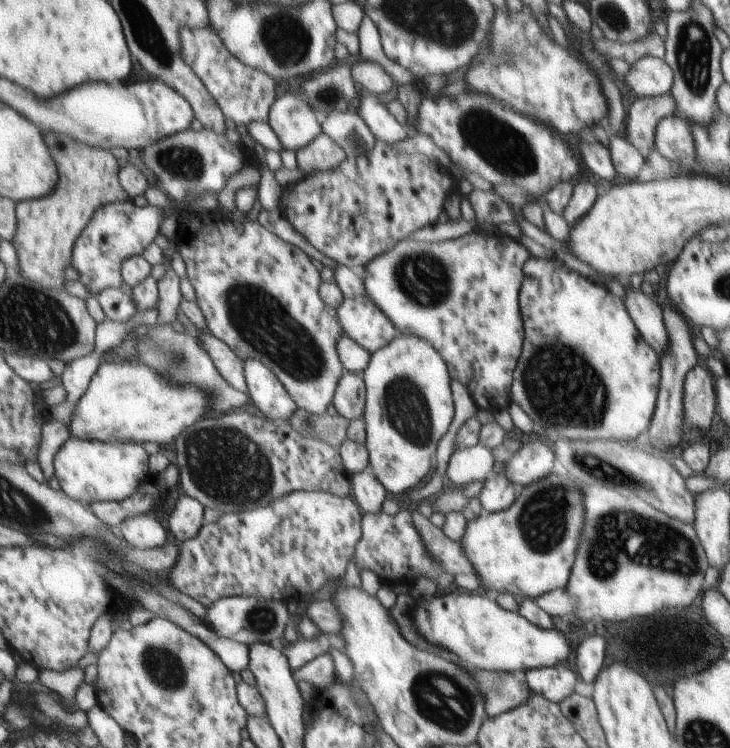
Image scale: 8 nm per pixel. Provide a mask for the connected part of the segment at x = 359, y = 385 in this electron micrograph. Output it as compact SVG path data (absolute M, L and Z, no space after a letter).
M344 371L344 377L337 387L333 405L340 415L348 421L358 420L365 414L365 379L362 374Z

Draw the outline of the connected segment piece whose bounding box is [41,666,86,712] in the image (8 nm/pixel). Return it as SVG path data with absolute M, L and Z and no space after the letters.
M76 668L71 671L58 672L50 669L41 670L41 682L54 691L58 691L71 704L73 712L78 710L76 704L76 694L82 688L86 680L84 669Z

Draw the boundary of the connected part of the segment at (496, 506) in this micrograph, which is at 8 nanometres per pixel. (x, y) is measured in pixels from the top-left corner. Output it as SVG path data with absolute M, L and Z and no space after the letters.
M493 473L488 476L478 496L482 510L488 512L506 510L517 497L514 483L504 473Z

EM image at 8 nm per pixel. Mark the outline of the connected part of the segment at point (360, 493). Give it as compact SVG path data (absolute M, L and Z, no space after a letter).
M370 468L352 474L354 498L367 513L376 514L381 511L382 502L387 490Z

